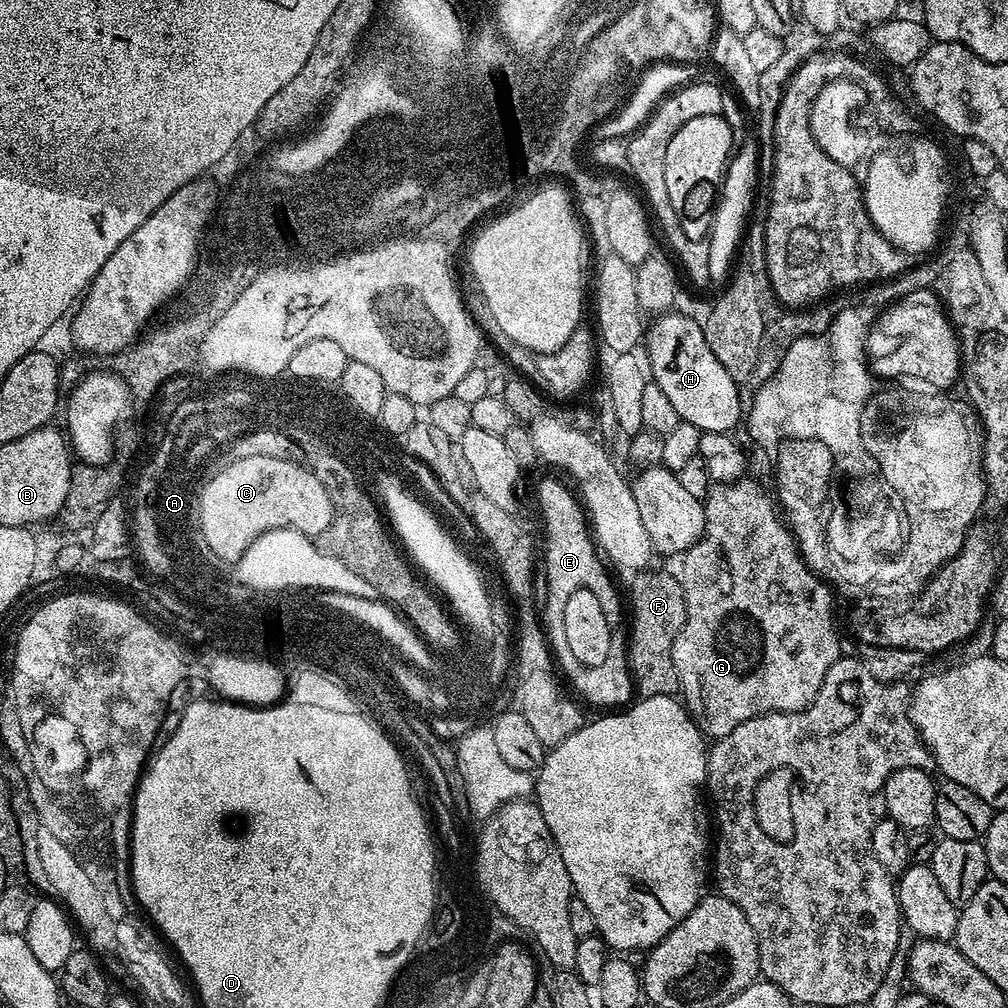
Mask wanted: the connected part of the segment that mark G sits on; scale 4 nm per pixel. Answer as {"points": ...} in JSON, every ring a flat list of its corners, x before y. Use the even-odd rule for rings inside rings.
{"points":[[741,478,730,484,713,483,709,487,708,495,703,499,705,526,702,538,694,546,686,549,679,561,681,564,678,579,686,598,686,622,678,638,674,638,672,647,674,670,678,670,679,695,682,697,682,703,688,709,688,715,692,717,696,727,708,738,719,738,730,734,734,726,740,726,742,722,767,712,797,712,806,707,814,698,814,694,818,694,826,678,826,670,830,670,830,666,834,666,834,662,842,656,840,636,836,633,835,622,832,621,831,590,820,581,822,579,817,573,808,568,807,563,800,556,796,539,788,524,782,519,773,497,769,493,769,497,764,493,762,485,748,479]]}

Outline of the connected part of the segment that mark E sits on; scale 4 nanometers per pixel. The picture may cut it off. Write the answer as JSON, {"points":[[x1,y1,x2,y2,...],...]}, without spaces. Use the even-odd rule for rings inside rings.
{"points":[[544,480,536,488,536,504,540,507,540,516,544,519,544,614,542,610,542,629,547,637,549,649,562,644,562,636,566,636,566,626,562,626,562,614,570,594,574,590,585,588,598,598,602,610,610,618,619,617,620,600,622,604,622,592,612,585,608,572,604,569,605,561,594,543,593,534,590,531,589,521,586,519,585,509,578,499,577,493,567,488,560,480]]}

